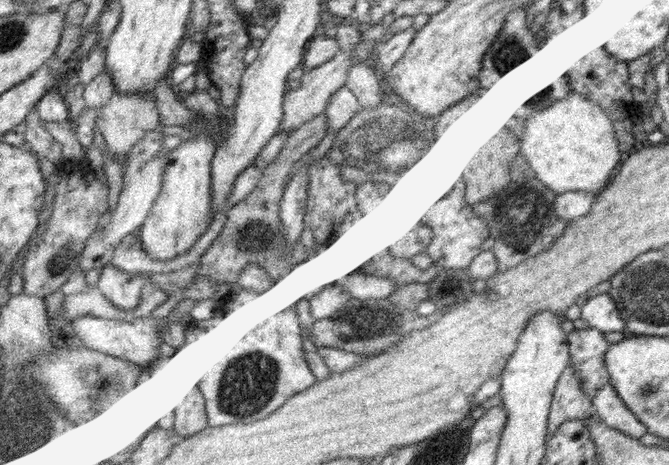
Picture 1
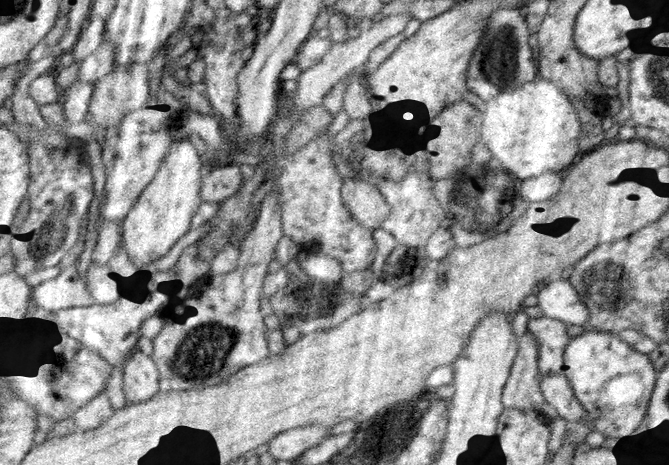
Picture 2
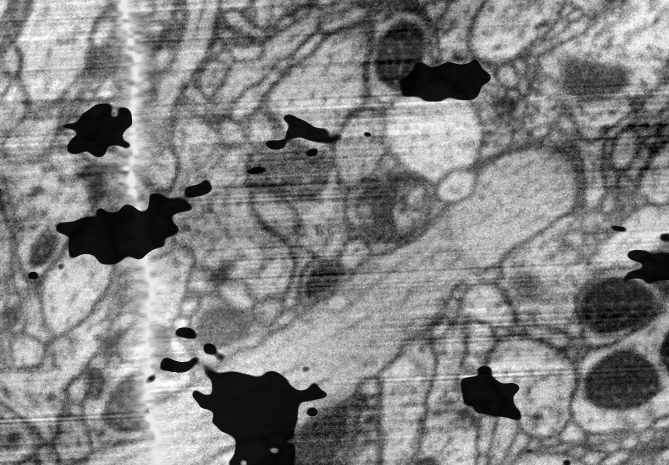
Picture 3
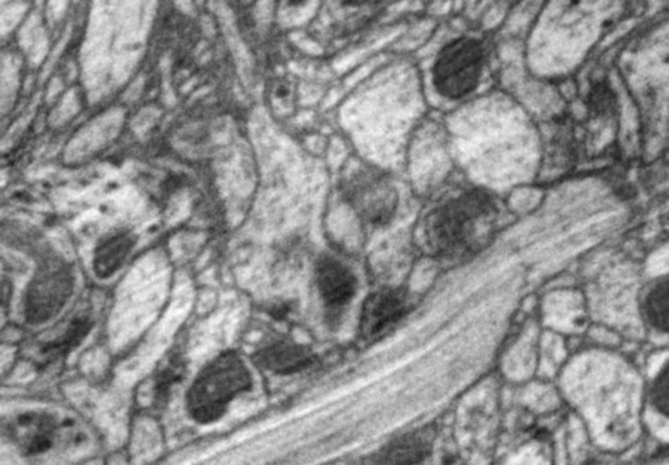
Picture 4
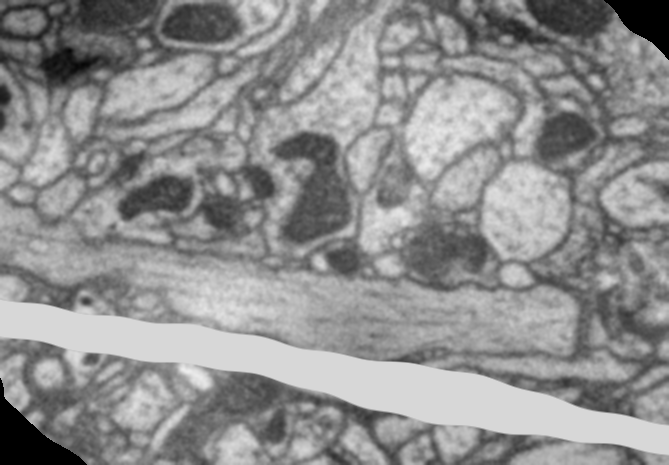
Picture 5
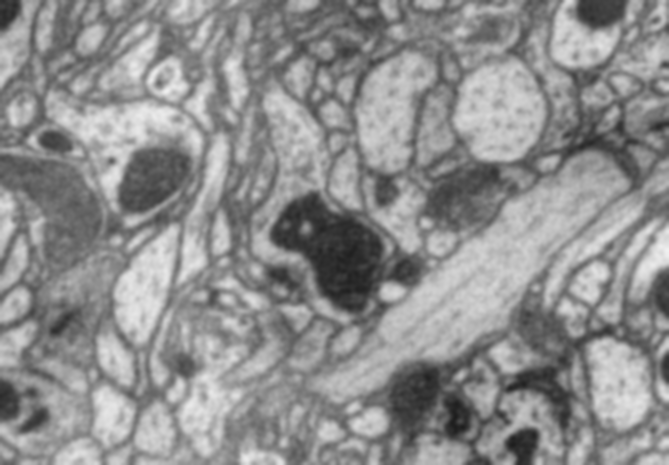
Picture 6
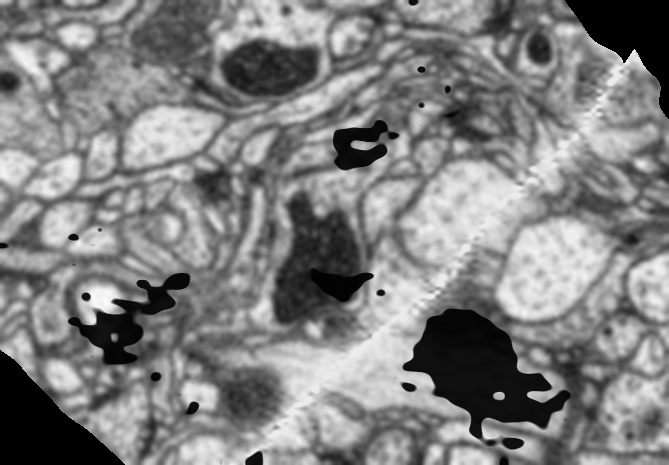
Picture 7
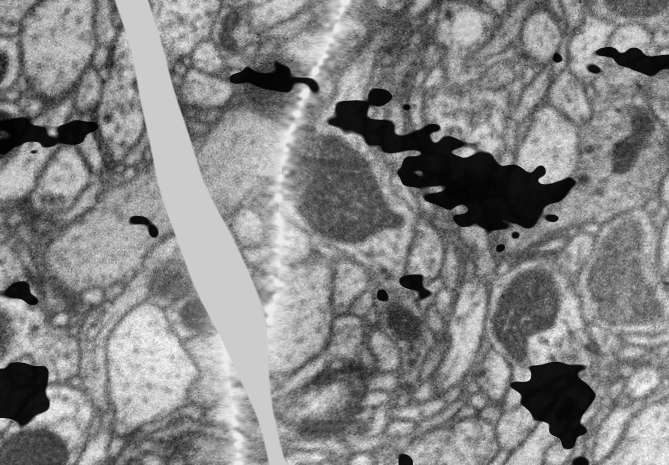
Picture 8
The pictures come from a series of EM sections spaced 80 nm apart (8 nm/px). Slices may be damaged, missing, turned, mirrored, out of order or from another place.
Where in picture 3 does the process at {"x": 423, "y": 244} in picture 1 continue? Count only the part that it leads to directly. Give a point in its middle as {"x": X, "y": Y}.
{"x": 271, "y": 210}

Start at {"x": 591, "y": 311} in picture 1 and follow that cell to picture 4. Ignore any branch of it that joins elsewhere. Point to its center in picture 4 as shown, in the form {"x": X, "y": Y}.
{"x": 565, "y": 310}

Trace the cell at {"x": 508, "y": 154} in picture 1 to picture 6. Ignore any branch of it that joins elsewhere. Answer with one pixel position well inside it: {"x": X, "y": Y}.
{"x": 434, "y": 139}

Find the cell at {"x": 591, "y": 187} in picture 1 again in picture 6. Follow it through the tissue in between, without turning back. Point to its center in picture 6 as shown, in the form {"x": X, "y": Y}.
{"x": 498, "y": 106}

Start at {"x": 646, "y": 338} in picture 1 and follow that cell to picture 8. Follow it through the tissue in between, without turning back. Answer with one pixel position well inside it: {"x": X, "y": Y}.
{"x": 58, "y": 39}

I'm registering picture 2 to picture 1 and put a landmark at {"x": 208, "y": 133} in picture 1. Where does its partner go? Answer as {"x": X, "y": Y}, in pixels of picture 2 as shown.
{"x": 198, "y": 129}

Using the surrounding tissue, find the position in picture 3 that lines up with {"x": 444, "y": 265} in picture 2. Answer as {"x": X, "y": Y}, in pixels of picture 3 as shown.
{"x": 360, "y": 276}

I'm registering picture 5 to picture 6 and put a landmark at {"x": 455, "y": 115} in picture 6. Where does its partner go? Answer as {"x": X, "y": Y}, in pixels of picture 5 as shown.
{"x": 491, "y": 177}

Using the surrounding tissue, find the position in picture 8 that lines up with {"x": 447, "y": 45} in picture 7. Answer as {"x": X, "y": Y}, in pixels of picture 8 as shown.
{"x": 424, "y": 428}

